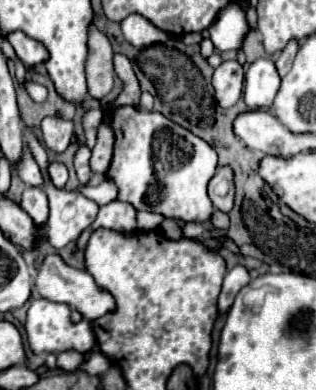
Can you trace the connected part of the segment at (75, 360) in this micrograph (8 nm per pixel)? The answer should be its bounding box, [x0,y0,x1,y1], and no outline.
[57,352,85,372]

